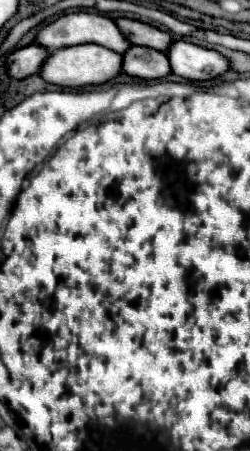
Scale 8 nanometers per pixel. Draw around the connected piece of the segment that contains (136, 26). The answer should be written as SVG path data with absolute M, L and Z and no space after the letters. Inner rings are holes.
M116 18L114 20L118 30L126 36L126 40L130 40L132 44L138 46L148 46L148 48L156 48L160 52L166 50L168 42L172 40L170 34L158 30L152 24L144 24L140 20L132 20L132 18Z

